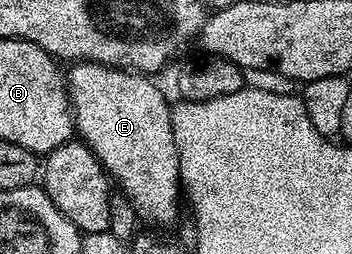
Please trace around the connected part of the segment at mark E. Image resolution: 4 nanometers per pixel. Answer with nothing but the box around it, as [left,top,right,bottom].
[65,62,181,224]

